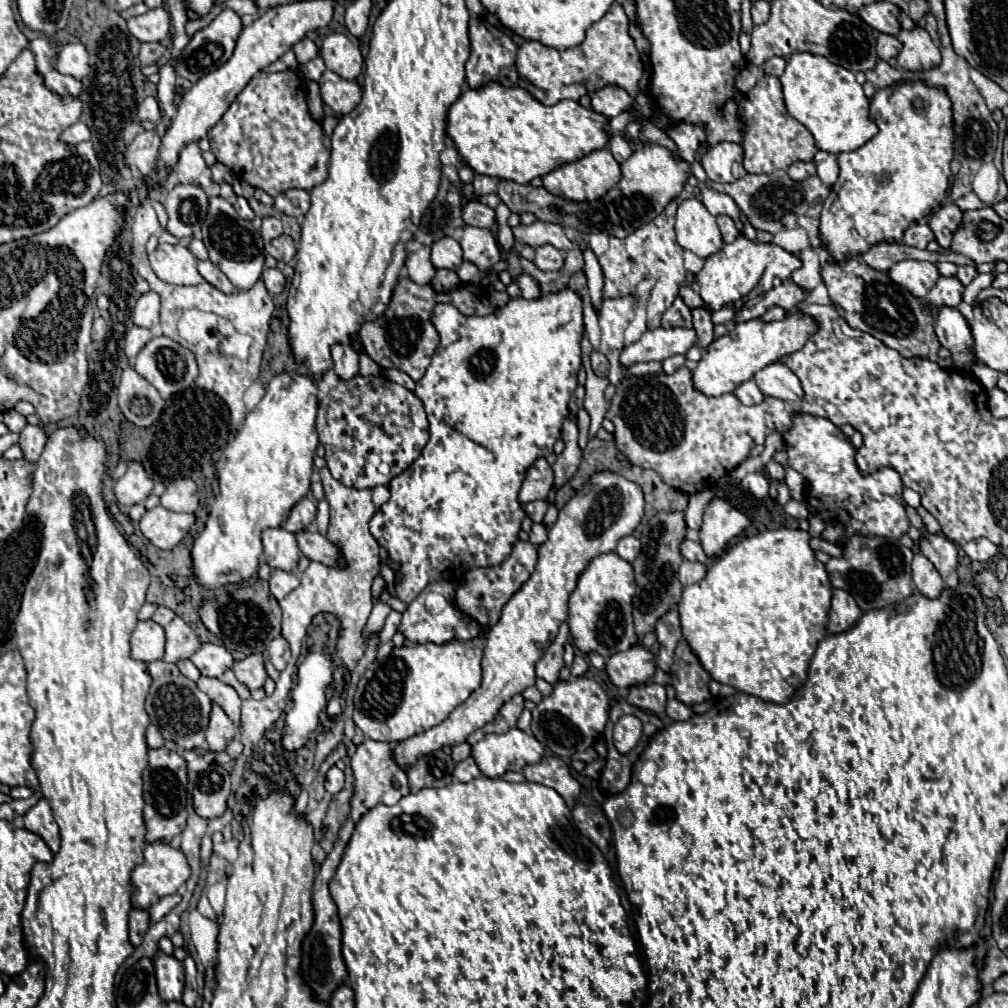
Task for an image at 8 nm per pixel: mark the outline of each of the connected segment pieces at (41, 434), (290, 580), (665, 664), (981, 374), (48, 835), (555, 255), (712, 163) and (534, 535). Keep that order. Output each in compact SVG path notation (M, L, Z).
M27 425L21 433L19 433L19 447L23 451L23 459L25 461L37 461L43 447L45 447L45 429L41 425Z
M273 569L271 579L269 579L269 585L271 585L271 593L275 595L275 599L281 601L287 593L291 593L299 585L299 579L293 573Z
M669 611L665 613L659 621L657 621L657 639L659 639L659 661L657 665L665 671L665 673L671 673L671 665L673 665L673 651L675 651L675 645L683 639L681 635L681 625L679 625L679 615L677 611Z
M975 365L973 367L973 375L975 375L975 379L979 379L979 383L981 383L981 387L985 391L989 391L989 389L993 389L997 385L997 371L993 371L989 367Z
M39 799L39 803L25 813L25 829L43 837L53 853L59 851L59 827L53 819L51 805L45 799Z
M537 247L535 249L535 265L541 271L559 271L563 267L563 253L555 247Z
M719 143L713 149L709 149L701 159L707 177L717 183L735 181L731 175L733 163L743 163L743 147L737 143Z
M535 523L533 529L531 529L531 533L529 533L529 541L531 541L533 545L545 543L545 541L547 541L547 529L545 529L541 523Z

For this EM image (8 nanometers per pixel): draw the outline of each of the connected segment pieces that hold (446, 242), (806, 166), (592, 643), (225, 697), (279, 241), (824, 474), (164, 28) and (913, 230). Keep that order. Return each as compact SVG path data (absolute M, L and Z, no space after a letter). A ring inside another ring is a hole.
M443 237L431 245L431 263L435 269L457 271L463 263L463 251L453 237Z
M797 161L797 163L793 163L793 165L787 169L787 173L789 173L789 177L791 177L793 181L803 181L803 179L815 175L815 163Z
M603 553L595 557L581 573L577 589L569 601L569 629L573 643L583 653L599 653L609 659L617 651L627 651L639 643L631 615L631 597L635 593L633 567L617 553Z
M203 677L197 681L197 687L207 693L225 713L227 717L239 725L241 723L241 699L237 695L237 691L233 691L231 685L225 685L223 681L219 679L213 679L213 677Z
M281 235L277 239L273 239L269 245L265 245L267 253L273 255L277 261L285 261L291 263L295 257L295 243L289 235Z
M795 413L793 429L785 431L783 441L789 455L789 465L805 477L809 485L807 497L815 501L809 503L815 511L815 515L809 517L811 537L821 537L821 533L829 523L843 527L843 535L839 541L841 545L851 535L863 537L879 535L899 539L901 535L907 533L911 523L905 513L905 501L901 497L903 493L901 475L893 467L881 467L871 475L861 475L855 461L857 447L829 419Z
M163 7L157 9L149 9L143 15L131 17L127 21L129 31L145 43L153 43L153 41L163 41L169 35L169 13Z
M913 223L907 231L905 231L905 245L911 245L911 247L917 247L917 249L925 249L929 245L929 241L933 239L933 231L929 225L921 225L921 223Z

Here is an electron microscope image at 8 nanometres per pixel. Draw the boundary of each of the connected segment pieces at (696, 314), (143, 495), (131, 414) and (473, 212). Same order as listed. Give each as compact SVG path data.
M693 309L693 327L699 335L699 345L701 349L707 349L711 345L713 337L713 321L711 321L711 313L707 309Z
M133 461L127 473L115 481L115 497L123 507L143 503L153 489L153 479L139 461Z
M127 367L123 371L119 385L119 407L127 421L139 427L149 427L159 419L163 405L165 401L157 389L147 379L137 375L133 367Z
M469 201L463 209L463 221L467 225L473 225L473 227L485 227L489 229L495 221L495 211L479 201Z

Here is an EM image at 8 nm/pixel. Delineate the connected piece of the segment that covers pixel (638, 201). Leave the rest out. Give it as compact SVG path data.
M647 145L643 149L633 151L633 155L621 163L623 177L621 181L599 201L569 201L557 195L551 195L543 187L533 185L519 185L515 181L501 181L499 183L499 199L513 211L513 213L535 213L541 221L561 223L571 227L579 233L607 233L615 237L631 235L637 227L653 221L663 209L673 201L685 187L691 165L685 159L679 159L673 151L661 145Z

